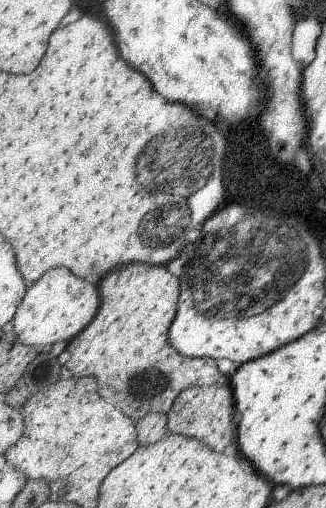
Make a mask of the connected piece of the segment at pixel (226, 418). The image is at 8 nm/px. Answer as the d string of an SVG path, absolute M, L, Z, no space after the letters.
M226 380L205 387L190 387L178 397L169 412L170 433L194 437L208 443L212 450L222 453L235 444L236 424L234 422L233 394Z

